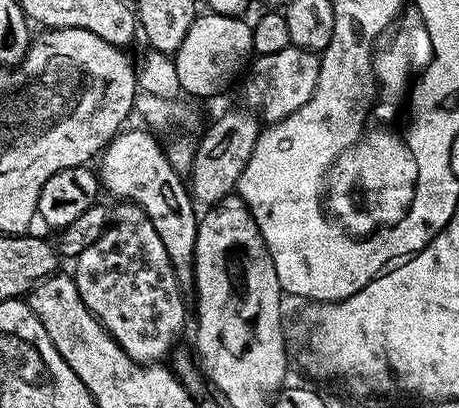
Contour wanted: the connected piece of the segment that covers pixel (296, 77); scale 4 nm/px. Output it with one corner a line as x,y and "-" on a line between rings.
289,45
286,49
278,49
278,53
256,55
243,76
243,106
259,116
265,124
282,121
290,117
290,113
302,109
302,105
306,105
306,101
312,99
314,89
318,85
319,72
320,55
314,51

